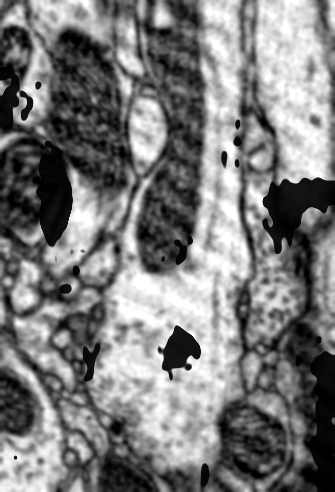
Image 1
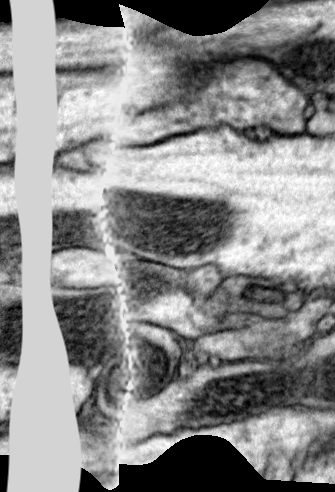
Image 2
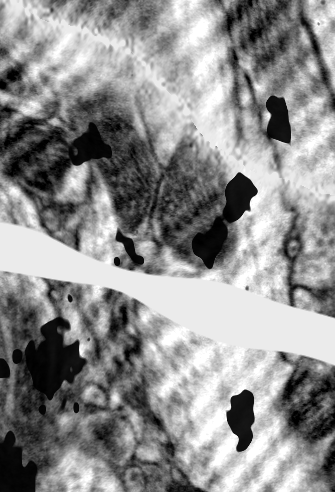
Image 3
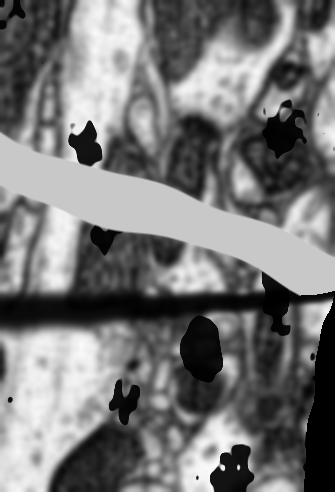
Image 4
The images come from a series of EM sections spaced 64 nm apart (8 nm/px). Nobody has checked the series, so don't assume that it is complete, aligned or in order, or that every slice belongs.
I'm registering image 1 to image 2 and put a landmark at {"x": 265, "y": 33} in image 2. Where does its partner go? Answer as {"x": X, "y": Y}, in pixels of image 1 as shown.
{"x": 329, "y": 314}

